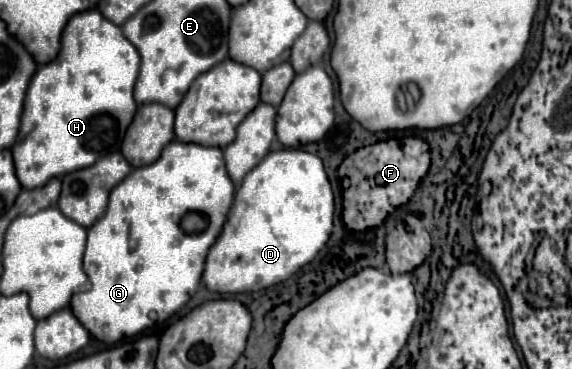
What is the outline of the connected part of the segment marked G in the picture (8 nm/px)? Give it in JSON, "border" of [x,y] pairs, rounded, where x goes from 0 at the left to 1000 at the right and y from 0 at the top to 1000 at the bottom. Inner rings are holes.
{"border":[[[302,379],[285,401],[274,439],[236,455],[212,499],[194,515],[187,575],[152,623],[156,645],[145,726],[159,780],[152,791],[135,791],[124,808],[124,846],[135,856],[135,867],[142,867],[142,878],[149,878],[149,889],[170,921],[201,932],[219,916],[233,916],[243,900],[302,856],[351,764],[358,694],[390,618],[407,526],[411,504],[397,477],[386,401]],[[358,575],[362,612],[355,623],[327,629],[316,618],[316,596],[327,580],[348,580],[358,591]]]}

